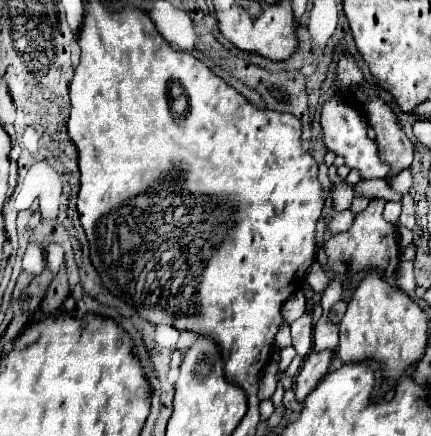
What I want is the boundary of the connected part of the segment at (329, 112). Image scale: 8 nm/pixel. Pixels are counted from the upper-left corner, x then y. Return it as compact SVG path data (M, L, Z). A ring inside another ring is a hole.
M333 96L327 100L321 108L321 126L323 126L323 142L327 150L335 152L337 156L345 158L345 164L349 168L357 168L361 172L363 180L369 178L387 178L391 172L391 166L379 158L379 148L375 140L367 138L367 120L363 112L353 104L345 104L339 100L339 96Z

